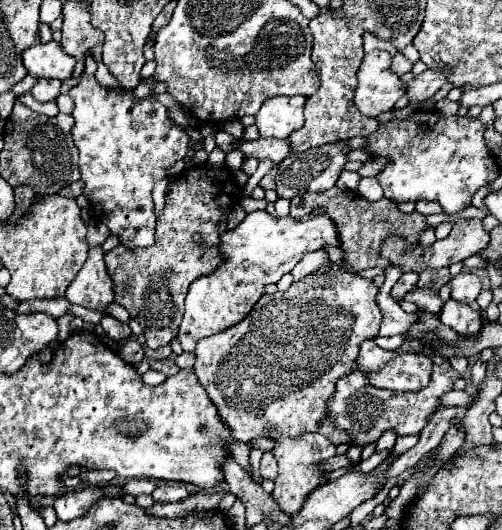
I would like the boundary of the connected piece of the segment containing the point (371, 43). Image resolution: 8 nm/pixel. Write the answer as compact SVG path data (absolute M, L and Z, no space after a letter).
M363 33L363 45L365 45L365 53L369 53L369 51L373 51L373 49L383 49L383 51L389 51L391 55L397 53L397 49L393 49L393 47L387 45L385 41L375 39L375 35L371 35L371 33Z

